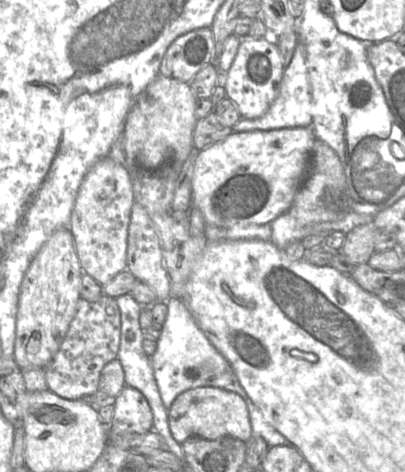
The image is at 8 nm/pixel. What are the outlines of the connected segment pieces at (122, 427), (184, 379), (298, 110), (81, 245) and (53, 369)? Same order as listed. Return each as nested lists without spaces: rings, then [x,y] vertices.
[[[125,385],[115,397],[109,431],[116,434],[144,434],[153,430],[153,413],[145,396]]]
[[[172,296],[167,300],[167,309],[167,316],[157,341],[157,349],[151,356],[154,377],[164,406],[169,409],[178,395],[197,387],[217,387],[235,392],[247,405],[252,436],[263,438],[269,447],[291,445],[281,433],[265,421],[261,411],[242,388],[230,363],[200,330],[187,305]]]
[[[298,41],[291,62],[285,68],[278,94],[267,112],[256,119],[242,118],[232,129],[233,132],[270,131],[283,128],[311,127],[313,100],[306,65],[305,46]]]
[[[109,156],[99,160],[80,185],[69,230],[83,273],[101,286],[127,270],[128,227],[134,202],[131,170]]]
[[[103,295],[96,302],[80,298],[75,317],[59,350],[44,368],[48,389],[69,400],[93,395],[99,389],[102,369],[118,356],[120,333],[121,315],[116,298]]]

